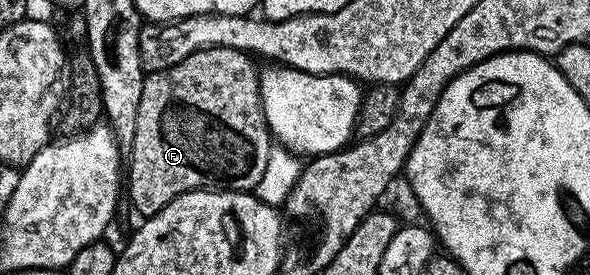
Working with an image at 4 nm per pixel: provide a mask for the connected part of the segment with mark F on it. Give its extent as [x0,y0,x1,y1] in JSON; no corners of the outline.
[126,48,274,219]

